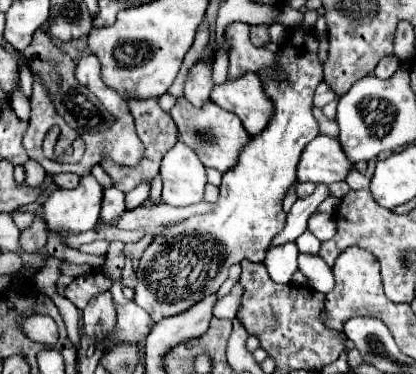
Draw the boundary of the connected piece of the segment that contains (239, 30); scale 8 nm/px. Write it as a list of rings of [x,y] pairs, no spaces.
[[[230,23],[226,27],[226,37],[232,43],[230,51],[230,71],[228,79],[236,79],[244,75],[246,71],[254,71],[260,75],[266,69],[278,69],[276,65],[276,55],[270,53],[268,49],[258,49],[250,43],[250,25],[248,23]]]

